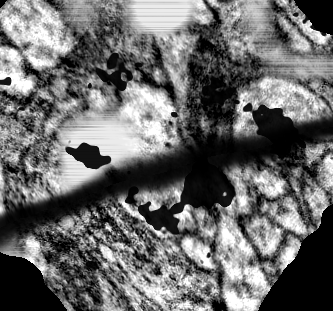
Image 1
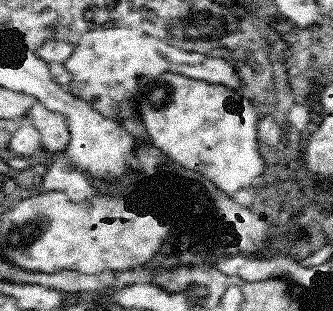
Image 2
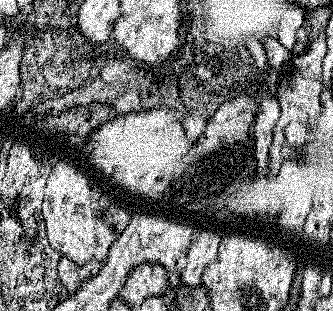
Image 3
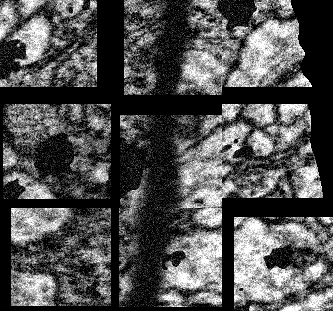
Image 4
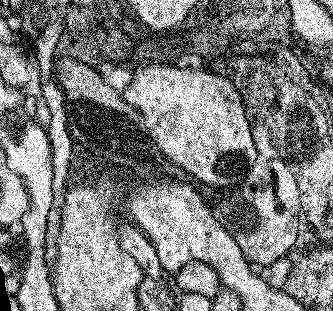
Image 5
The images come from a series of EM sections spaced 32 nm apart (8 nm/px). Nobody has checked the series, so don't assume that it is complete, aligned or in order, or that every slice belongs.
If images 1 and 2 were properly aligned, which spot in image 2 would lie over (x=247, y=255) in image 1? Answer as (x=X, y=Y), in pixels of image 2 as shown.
(x=14, y=79)

